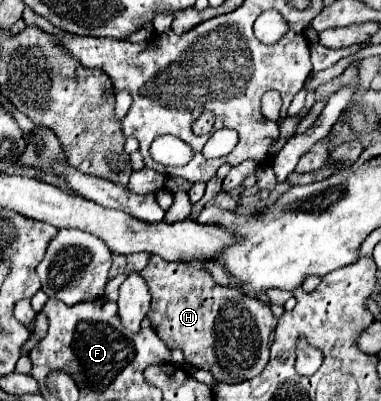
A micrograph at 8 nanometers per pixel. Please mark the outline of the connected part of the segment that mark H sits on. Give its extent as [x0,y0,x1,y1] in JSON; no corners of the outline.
[140,256,276,384]

